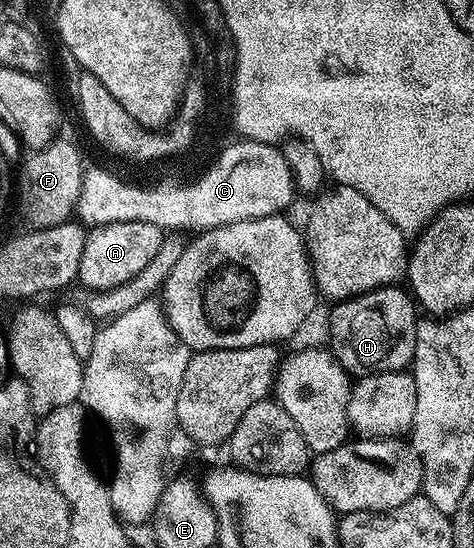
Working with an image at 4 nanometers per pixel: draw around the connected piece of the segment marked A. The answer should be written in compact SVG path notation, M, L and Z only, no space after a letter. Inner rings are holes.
M110 223L109 225L95 226L88 233L86 247L82 251L79 284L84 284L85 290L99 291L113 289L126 283L126 279L134 279L134 275L138 275L138 271L142 271L142 267L146 267L146 263L150 263L150 259L154 259L154 255L160 244L163 243L165 236L165 230L159 229L154 223Z

